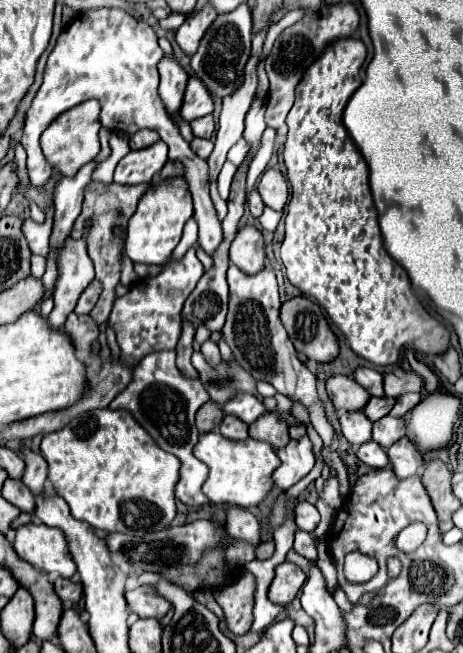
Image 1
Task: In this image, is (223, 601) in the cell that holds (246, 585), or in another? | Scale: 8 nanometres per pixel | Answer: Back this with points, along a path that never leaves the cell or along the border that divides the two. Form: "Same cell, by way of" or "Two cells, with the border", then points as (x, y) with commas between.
Same cell, by way of (236, 598)

